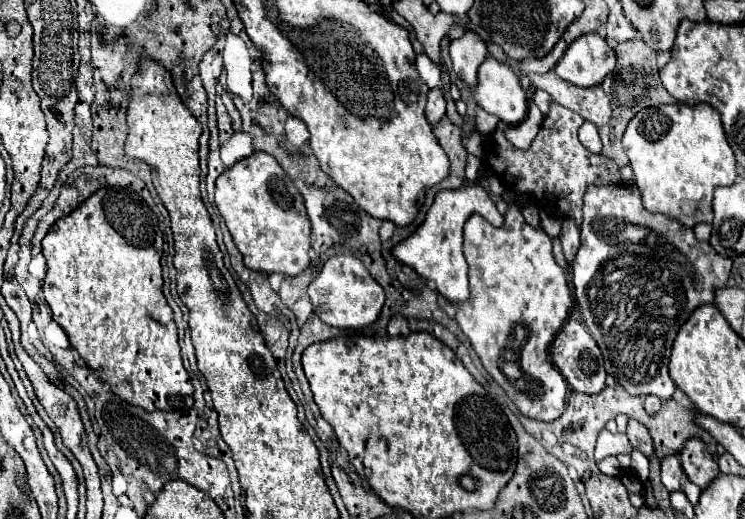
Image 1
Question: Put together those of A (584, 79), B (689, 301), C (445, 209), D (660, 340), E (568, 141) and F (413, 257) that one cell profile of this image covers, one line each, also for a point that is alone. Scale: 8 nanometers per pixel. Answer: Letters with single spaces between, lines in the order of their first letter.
A
B D
C F
E

